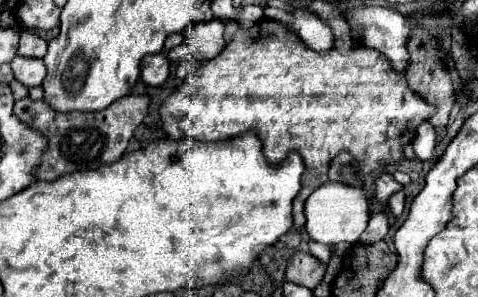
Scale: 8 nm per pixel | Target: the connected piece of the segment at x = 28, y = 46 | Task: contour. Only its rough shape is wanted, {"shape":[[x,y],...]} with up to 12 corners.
{"shape":[[32,32],[20,34],[18,56],[44,58],[46,40]]}

